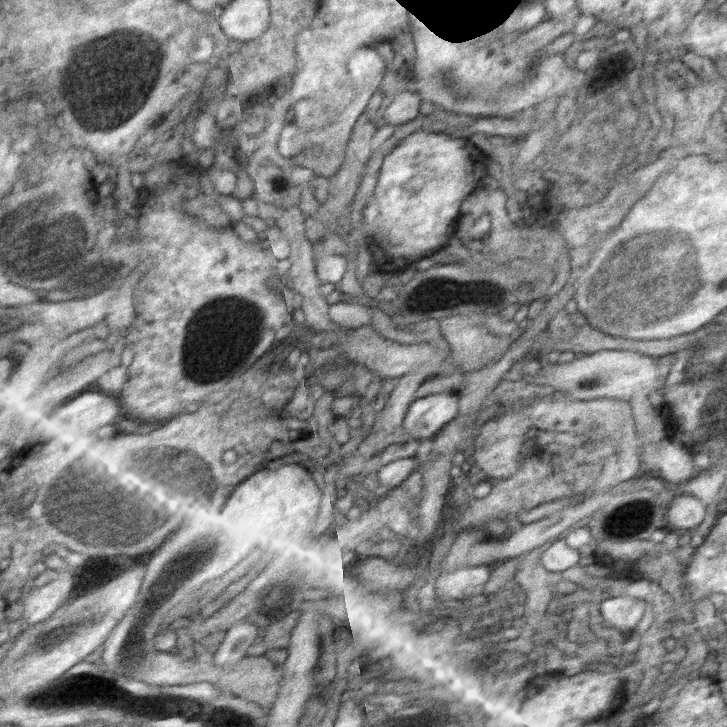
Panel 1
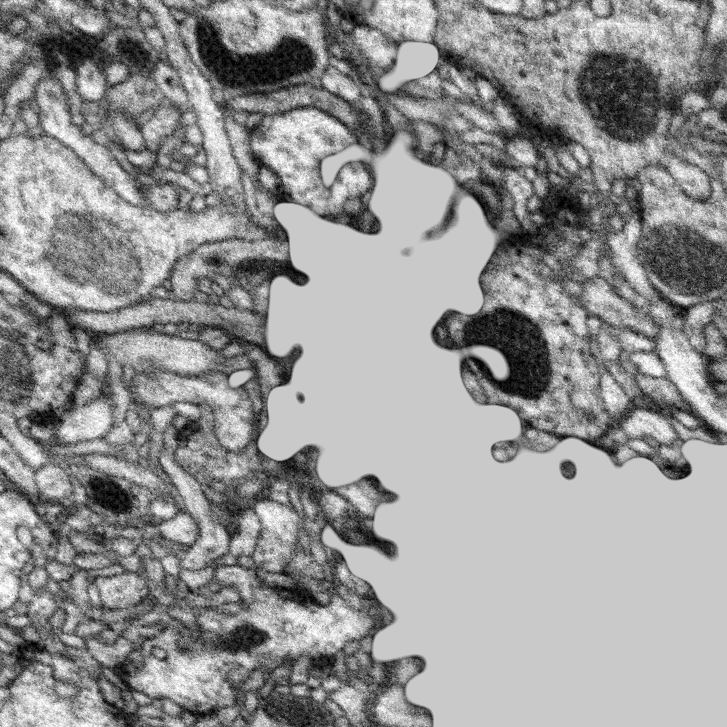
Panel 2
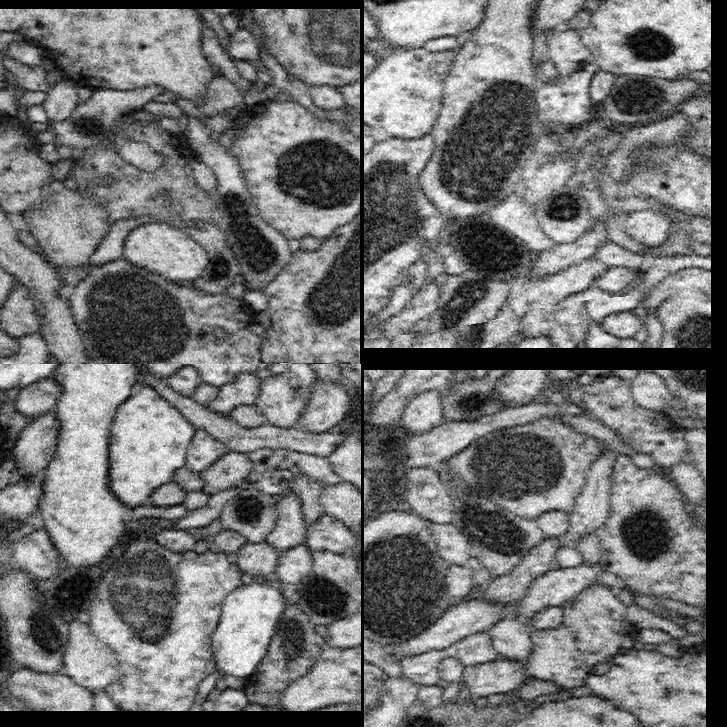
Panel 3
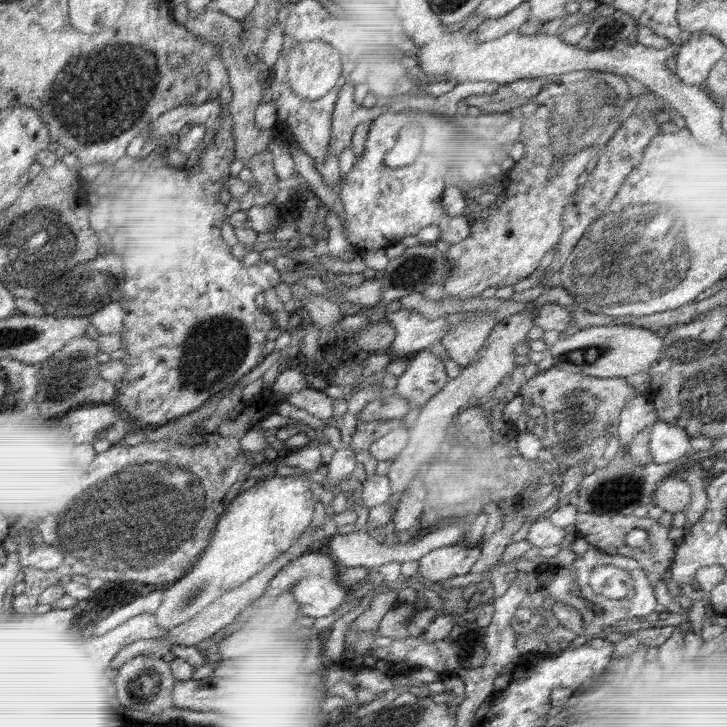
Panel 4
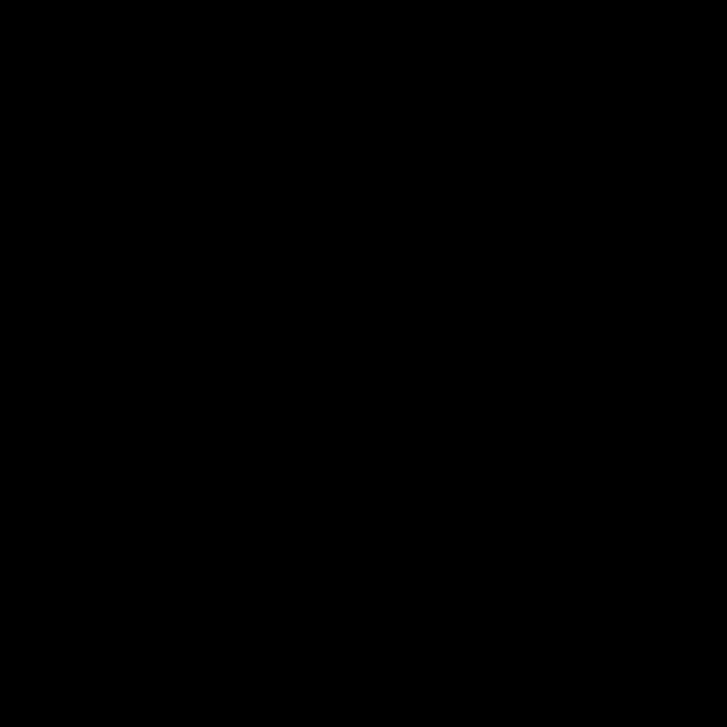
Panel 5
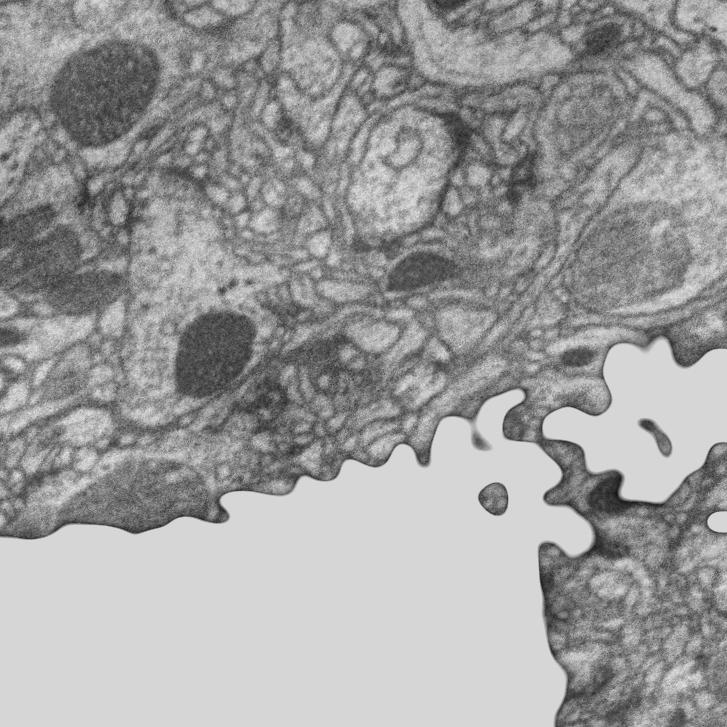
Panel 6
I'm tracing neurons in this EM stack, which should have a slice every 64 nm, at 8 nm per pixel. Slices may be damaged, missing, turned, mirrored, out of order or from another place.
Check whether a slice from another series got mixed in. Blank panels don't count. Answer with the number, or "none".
3

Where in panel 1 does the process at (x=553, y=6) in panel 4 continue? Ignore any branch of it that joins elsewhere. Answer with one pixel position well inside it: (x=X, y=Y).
(x=560, y=7)

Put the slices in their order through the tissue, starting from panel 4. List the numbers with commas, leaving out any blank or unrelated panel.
4, 6, 1, 2

